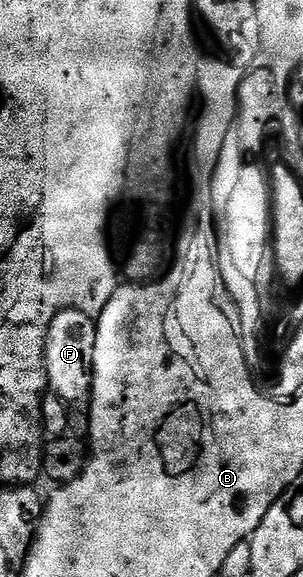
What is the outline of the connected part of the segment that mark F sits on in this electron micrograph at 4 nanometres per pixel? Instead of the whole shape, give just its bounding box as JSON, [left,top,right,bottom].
[44,308,96,406]

